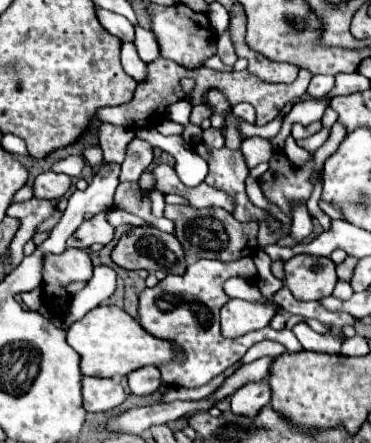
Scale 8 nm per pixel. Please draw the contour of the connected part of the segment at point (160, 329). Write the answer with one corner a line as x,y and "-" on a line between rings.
251,258
235,260
235,262
215,262
215,260
199,260
187,268
183,276
169,274
161,280
155,288
145,288
139,296
139,318
141,326
155,338
175,342
183,356
177,356
165,364
159,364
161,380
167,386
185,386
185,388
199,388
211,382
217,374
227,370
231,364
243,358
243,354
261,340
275,340
281,342
289,352
299,352
303,346
299,344
291,330
275,330
266,326
257,331
249,332
237,340
227,340
221,336
221,328
215,326
219,320
221,304
229,298
223,292
223,282
231,276
243,276
251,280
257,276
257,268

